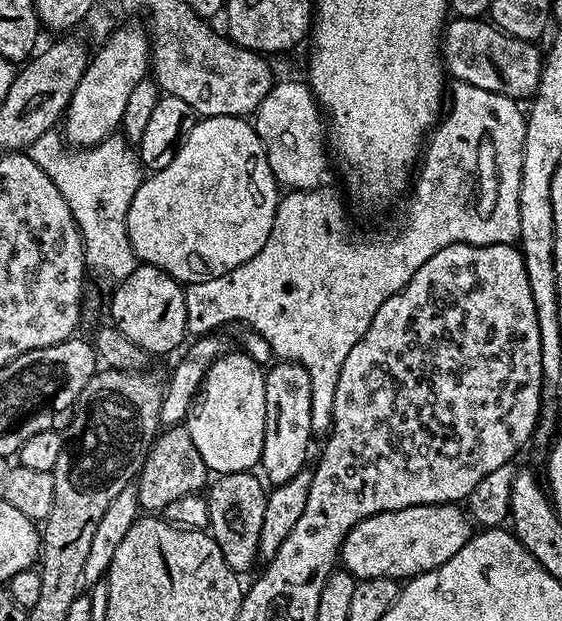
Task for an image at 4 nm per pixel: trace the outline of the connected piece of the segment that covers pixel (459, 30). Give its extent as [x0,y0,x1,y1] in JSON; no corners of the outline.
[441,17,544,100]

